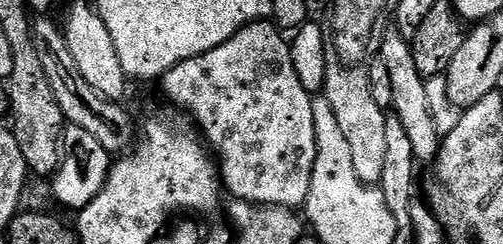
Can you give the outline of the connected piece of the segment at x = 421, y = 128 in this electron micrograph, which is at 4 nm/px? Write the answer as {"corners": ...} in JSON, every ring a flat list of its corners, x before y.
{"corners":[[396,29,386,30,381,42,379,58,383,61,383,65,387,65,387,73,391,77,392,114,399,117,403,129,407,131,413,158,422,164,424,162,432,164,436,160,437,149,441,145,442,138,436,133,435,121,432,120,428,109,426,80,422,79,419,69,415,69,412,42]]}

